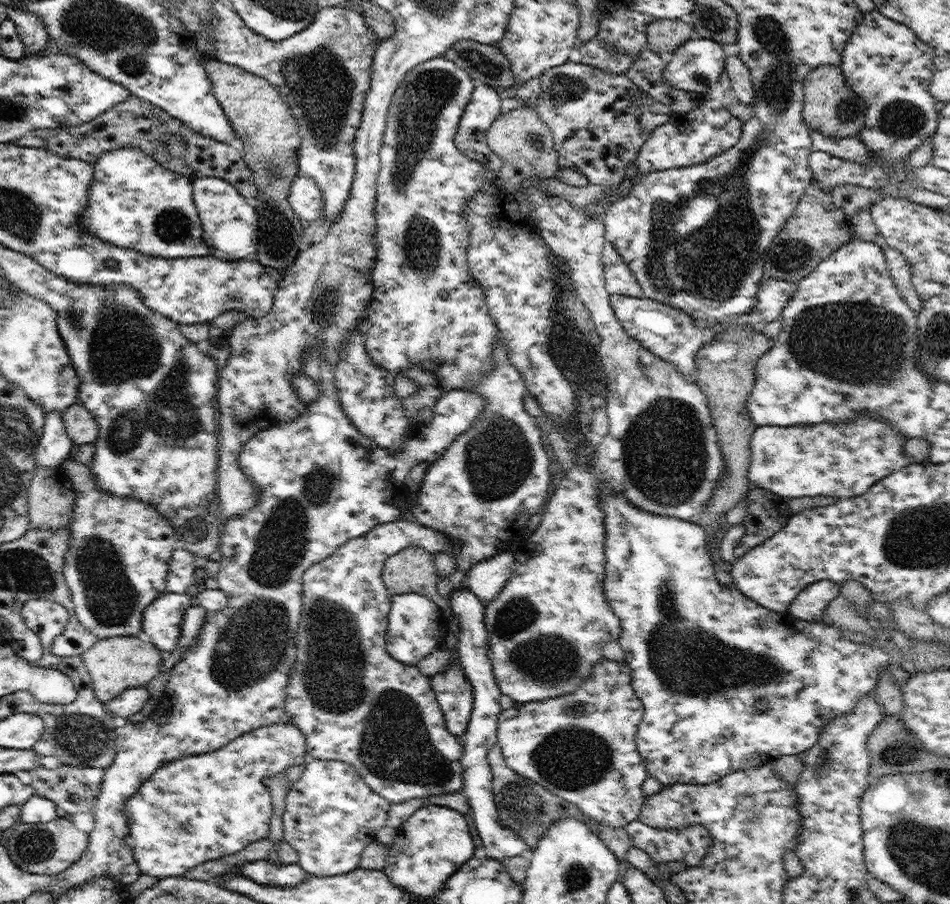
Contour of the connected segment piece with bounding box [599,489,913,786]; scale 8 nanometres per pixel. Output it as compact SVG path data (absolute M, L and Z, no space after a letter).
M602 489L599 494L600 497L600 508L604 511L604 524L606 531L605 538L605 557L606 557L606 567L605 567L605 577L604 577L604 594L608 604L612 607L614 614L620 619L621 633L619 639L617 640L624 651L625 662L629 664L631 668L632 675L632 686L637 694L637 697L642 701L644 707L643 719L640 721L638 725L638 730L636 733L636 744L637 751L640 753L640 756L643 758L643 761L646 764L646 769L648 769L648 775L650 777L654 777L662 783L663 786L674 785L677 783L683 784L694 784L694 785L704 785L708 786L708 784L716 784L716 782L720 781L720 778L724 776L728 776L728 774L732 774L736 771L744 771L750 768L758 768L761 765L764 766L768 763L772 763L774 760L783 757L784 755L798 755L802 752L806 752L810 750L812 746L814 746L821 737L823 730L827 728L833 720L837 716L842 716L847 712L851 712L856 708L856 705L859 704L860 699L863 698L865 694L869 692L873 692L875 689L875 685L879 681L881 672L883 672L883 668L895 668L897 671L902 670L904 667L909 665L909 654L910 650L913 650L913 646L909 647L908 651L902 651L898 648L894 649L892 652L887 654L884 650L872 646L872 643L855 643L851 640L848 640L844 635L841 629L838 629L834 625L828 625L822 621L807 621L800 620L795 616L792 616L788 611L786 612L776 612L774 610L770 610L768 608L764 608L760 606L756 601L750 600L747 596L744 596L735 586L731 585L729 588L724 588L717 579L715 573L715 567L713 565L713 561L711 560L710 553L706 550L706 542L707 542L707 530L698 523L693 520L684 520L676 517L669 517L659 514L654 514L648 512L647 510L642 510L640 507L634 506L624 495L621 495L618 491L612 489Z

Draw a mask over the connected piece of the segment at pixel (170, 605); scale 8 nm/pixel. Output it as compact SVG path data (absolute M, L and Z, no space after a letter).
M166 592L144 609L143 631L163 655L169 655L177 647L183 614L191 602L186 593Z

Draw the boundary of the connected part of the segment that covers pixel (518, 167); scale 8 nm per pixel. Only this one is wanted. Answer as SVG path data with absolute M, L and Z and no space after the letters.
M532 106L500 113L488 129L487 143L503 162L501 170L496 175L497 184L501 189L512 194L519 191L529 175L538 175L542 179L556 176L560 170L559 154L553 142L550 127Z

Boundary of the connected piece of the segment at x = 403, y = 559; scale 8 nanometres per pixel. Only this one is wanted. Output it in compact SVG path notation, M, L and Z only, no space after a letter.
M410 545L387 559L381 577L385 587L395 594L418 593L431 598L448 617L452 615L448 601L437 591L440 576L435 556L421 546Z

